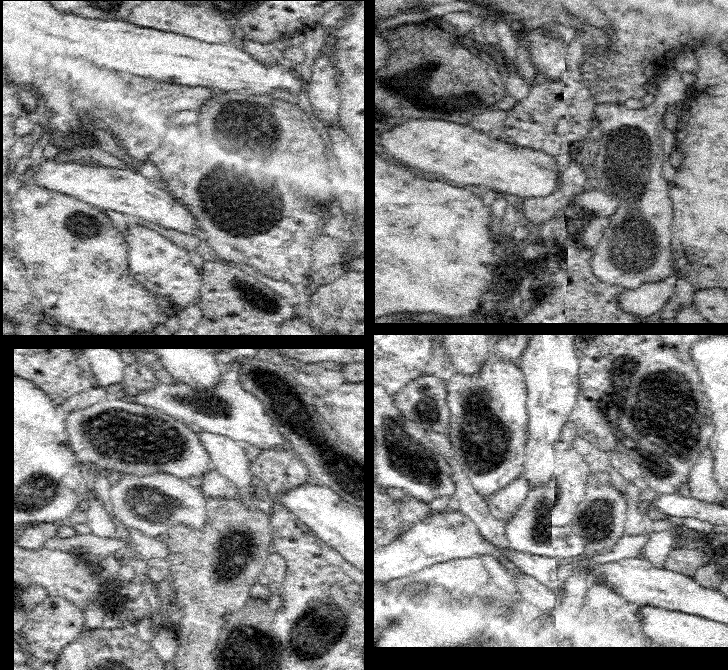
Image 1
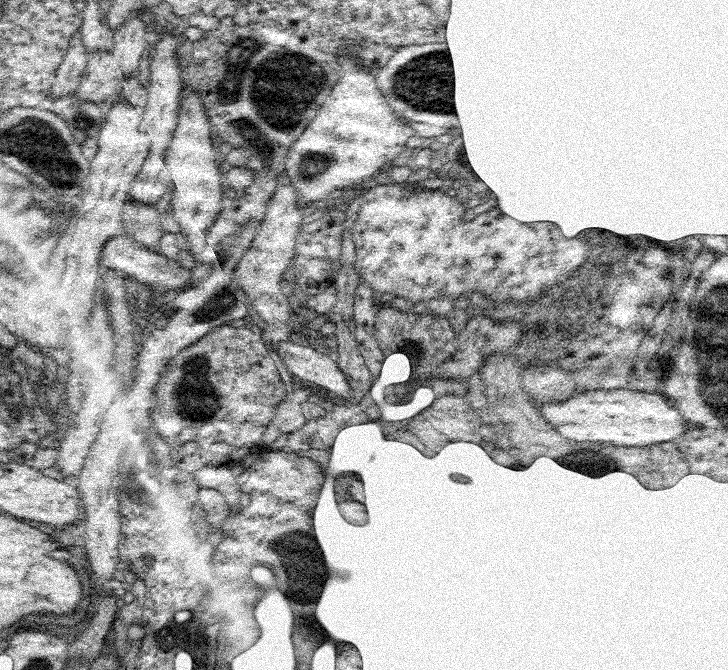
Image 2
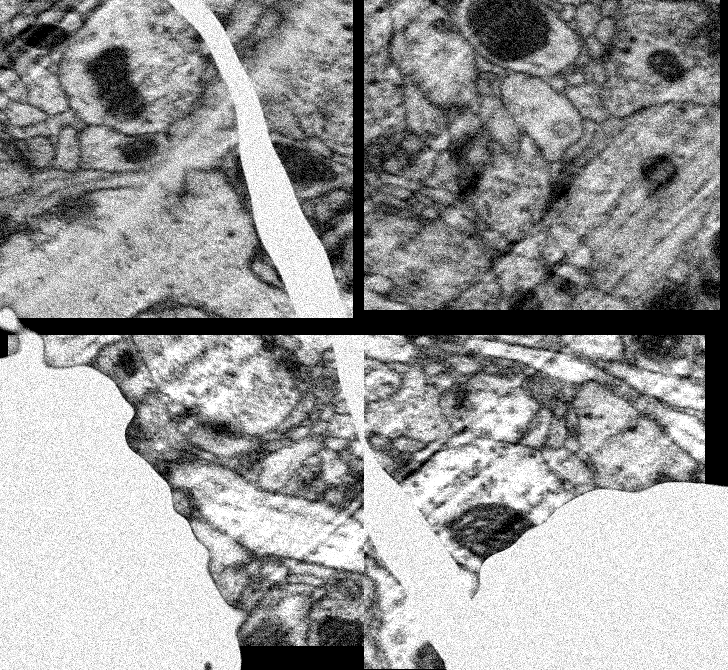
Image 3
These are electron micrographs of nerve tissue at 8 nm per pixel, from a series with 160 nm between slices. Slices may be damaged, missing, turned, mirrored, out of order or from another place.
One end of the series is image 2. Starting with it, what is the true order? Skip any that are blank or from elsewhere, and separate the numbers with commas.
2, 1, 3

